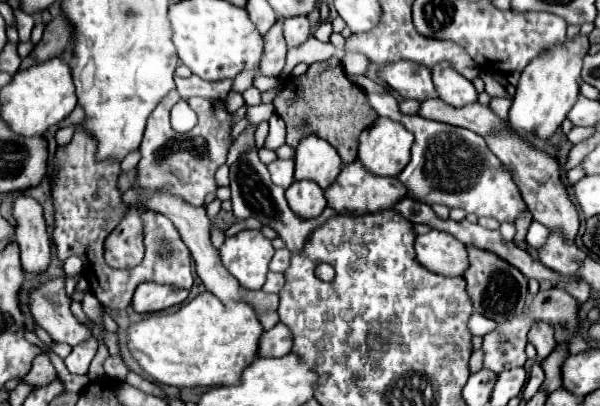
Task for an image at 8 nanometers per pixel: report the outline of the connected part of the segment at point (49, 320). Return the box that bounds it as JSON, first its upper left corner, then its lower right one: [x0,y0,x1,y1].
[29,276,91,346]

